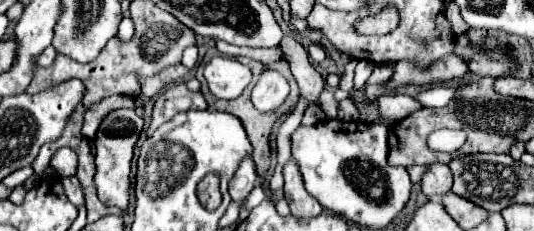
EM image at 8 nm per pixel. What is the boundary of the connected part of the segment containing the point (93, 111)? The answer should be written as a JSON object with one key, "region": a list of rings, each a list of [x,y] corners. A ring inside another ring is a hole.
{"region":[[[106,97],[102,101],[98,101],[96,105],[90,105],[84,113],[84,135],[92,137],[96,131],[98,131],[98,125],[100,121],[112,111],[112,109],[120,109],[120,107],[128,107],[132,109],[134,107],[134,99],[130,97]]]}

